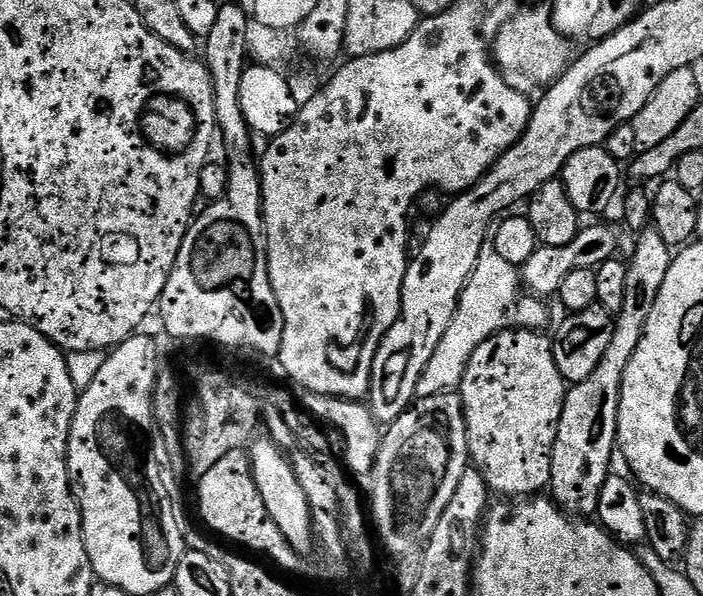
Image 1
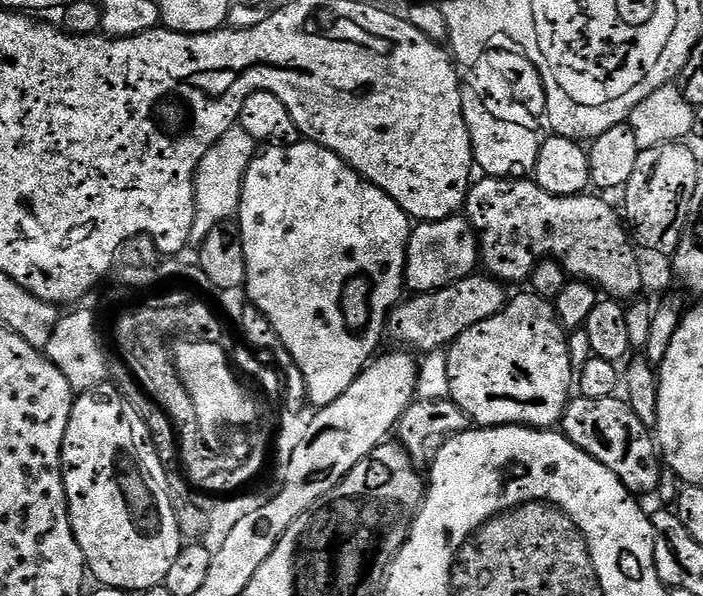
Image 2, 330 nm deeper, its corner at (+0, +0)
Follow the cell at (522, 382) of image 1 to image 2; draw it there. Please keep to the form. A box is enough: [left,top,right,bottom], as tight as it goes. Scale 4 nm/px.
[447,294,574,430]

